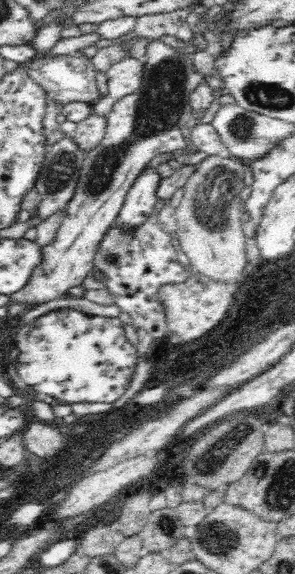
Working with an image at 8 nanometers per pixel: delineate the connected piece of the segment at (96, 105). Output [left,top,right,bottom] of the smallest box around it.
[92,55,145,118]

